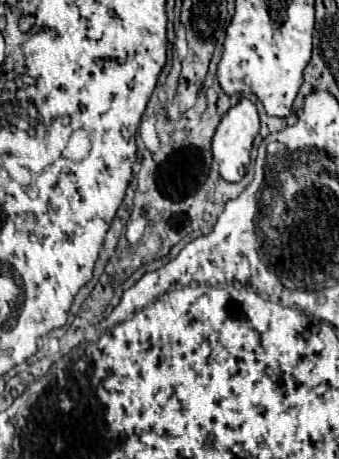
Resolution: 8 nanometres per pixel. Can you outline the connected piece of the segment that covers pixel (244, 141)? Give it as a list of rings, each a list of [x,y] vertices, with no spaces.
[[[241,99],[235,107],[231,107],[223,117],[213,137],[213,161],[219,167],[219,173],[227,181],[239,181],[245,175],[245,169],[249,165],[251,145],[253,139],[259,135],[259,115],[255,103],[249,99]]]

